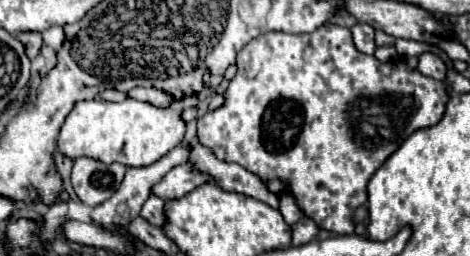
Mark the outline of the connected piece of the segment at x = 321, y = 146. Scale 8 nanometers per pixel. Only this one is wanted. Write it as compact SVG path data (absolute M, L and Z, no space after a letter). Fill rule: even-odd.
M322 24L320 28L316 28L310 34L282 34L282 32L262 34L258 38L254 38L254 42L246 44L240 50L240 54L236 58L236 66L238 66L238 72L230 80L228 90L224 92L226 102L218 110L212 110L212 112L204 114L202 118L198 118L198 140L200 140L200 144L206 146L206 148L210 148L218 160L236 162L236 164L244 166L246 170L258 174L264 182L274 180L274 178L280 178L282 182L288 184L288 190L298 200L298 206L302 208L302 212L308 218L312 218L322 230L336 232L336 234L352 234L354 232L354 228L356 228L356 224L354 224L354 210L368 200L366 182L372 178L374 170L378 170L378 166L382 166L382 162L394 150L398 150L398 146L414 130L420 130L420 128L428 128L428 126L438 124L440 118L442 118L442 114L444 114L446 100L448 100L448 92L446 92L444 82L438 82L434 78L426 78L426 76L418 74L418 70L408 72L406 62L402 58L396 58L396 60L390 60L390 62L382 64L374 56L368 56L368 54L358 52L356 46L354 46L354 42L352 42L350 30L346 30L342 26L336 26L336 24Z

